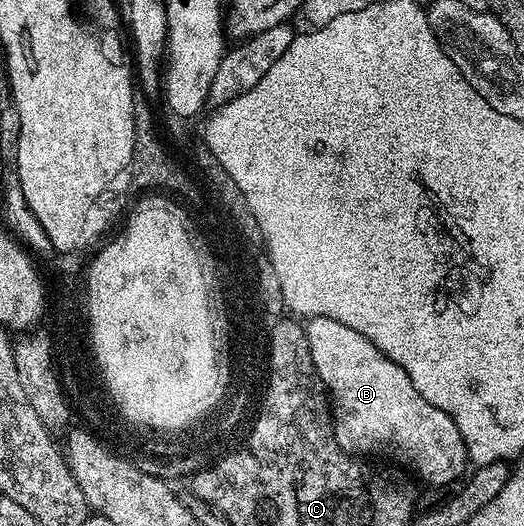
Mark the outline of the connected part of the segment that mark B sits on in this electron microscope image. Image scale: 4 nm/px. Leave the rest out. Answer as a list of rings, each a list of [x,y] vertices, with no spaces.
[[[330,315],[310,319],[304,328],[317,378],[331,400],[333,436],[342,451],[354,457],[386,455],[410,467],[425,485],[433,489],[445,489],[449,483],[466,474],[464,471],[469,463],[469,454],[459,433],[459,425],[455,425],[455,421],[451,421],[443,409],[435,409],[435,405],[431,405],[431,401],[427,401],[427,397],[423,397],[423,393],[411,385],[411,377],[407,377],[403,368],[392,363],[382,351],[375,349],[375,345],[371,345],[363,333],[355,333],[355,329],[335,321]]]

